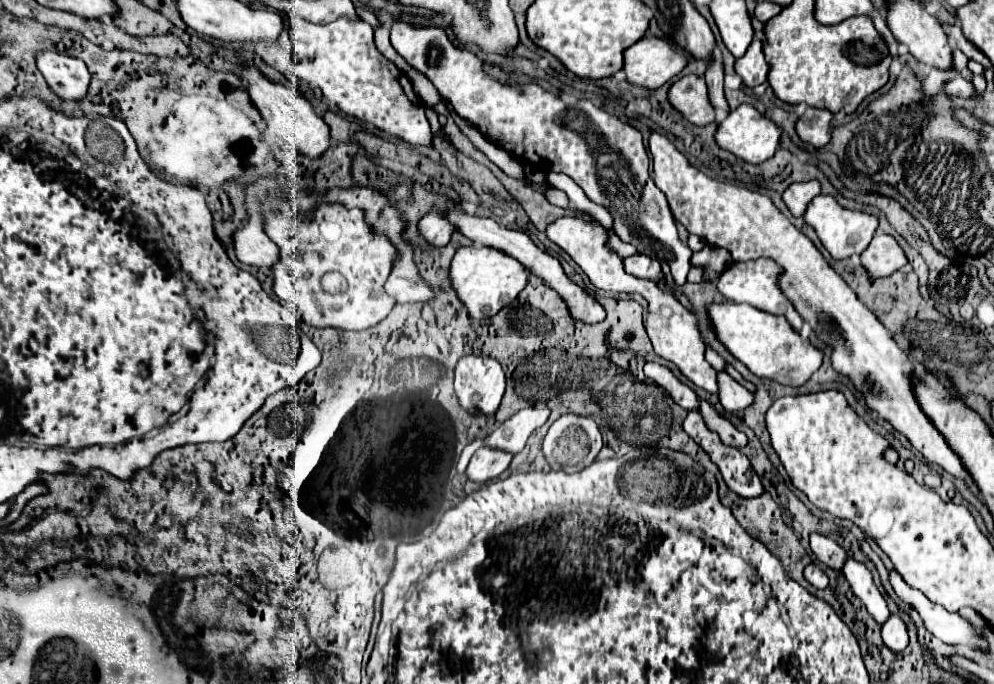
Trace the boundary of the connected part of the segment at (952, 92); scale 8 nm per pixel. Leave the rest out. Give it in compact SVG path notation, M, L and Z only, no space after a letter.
M955 76L955 78L947 80L947 82L943 84L943 92L949 94L949 96L961 96L961 98L971 98L971 96L975 96L973 84L965 82L961 76Z

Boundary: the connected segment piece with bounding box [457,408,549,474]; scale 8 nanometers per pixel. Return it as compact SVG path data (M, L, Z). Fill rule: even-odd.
M525 408L519 410L515 416L511 416L509 420L505 420L497 430L493 430L487 438L479 438L473 440L471 444L467 444L461 452L461 458L457 462L457 472L463 474L471 456L475 454L475 450L489 446L495 450L503 450L509 454L519 454L525 448L527 438L547 422L549 412L547 410L537 410L537 408Z

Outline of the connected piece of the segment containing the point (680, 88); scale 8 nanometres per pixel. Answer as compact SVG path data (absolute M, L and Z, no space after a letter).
M683 76L667 92L671 106L683 114L695 126L707 126L715 122L715 112L707 100L707 86L703 76Z

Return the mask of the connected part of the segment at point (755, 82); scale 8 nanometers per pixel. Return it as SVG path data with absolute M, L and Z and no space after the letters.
M755 38L747 52L735 60L735 72L741 76L743 86L747 88L755 88L767 80L767 62L763 58L759 38Z

